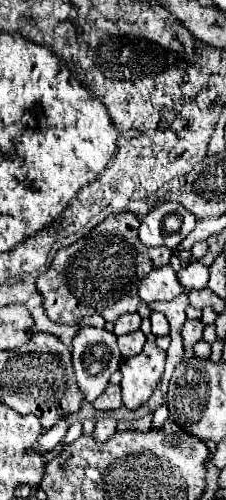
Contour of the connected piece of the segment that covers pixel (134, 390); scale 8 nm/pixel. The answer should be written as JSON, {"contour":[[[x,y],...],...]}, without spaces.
{"contour":[[[147,342],[137,356],[123,358],[121,362],[123,404],[131,410],[145,404],[153,394],[153,388],[159,382],[163,368],[165,352],[151,342]]]}

